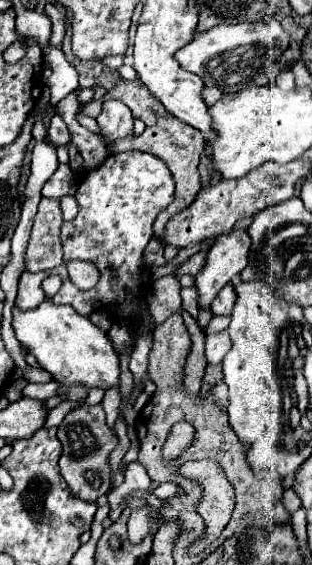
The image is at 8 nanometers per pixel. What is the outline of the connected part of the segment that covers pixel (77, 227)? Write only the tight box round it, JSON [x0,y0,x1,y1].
[17,151,175,383]

